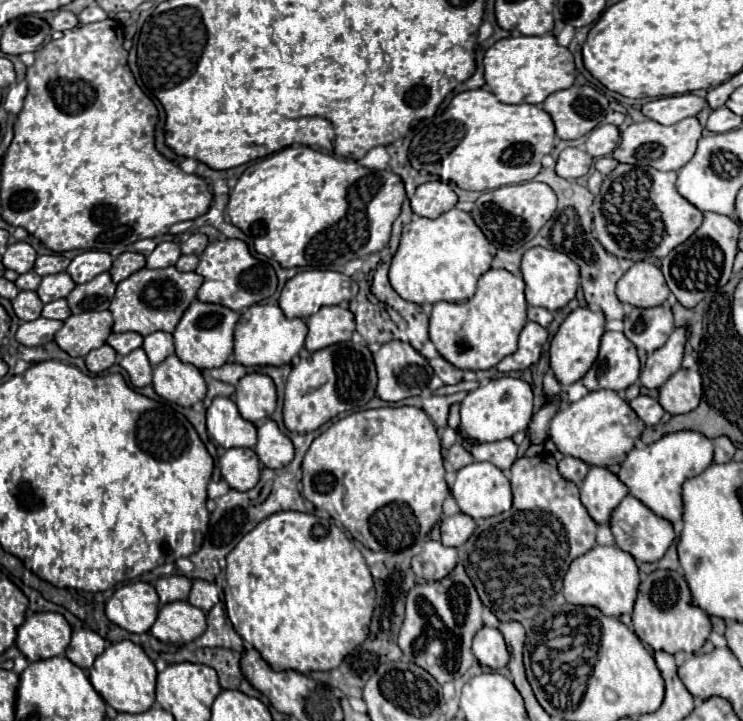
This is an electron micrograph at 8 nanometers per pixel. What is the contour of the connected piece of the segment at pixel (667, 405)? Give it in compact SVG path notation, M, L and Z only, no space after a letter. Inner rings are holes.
M680 368L668 382L660 388L658 402L668 414L692 412L702 398L702 380L698 372Z

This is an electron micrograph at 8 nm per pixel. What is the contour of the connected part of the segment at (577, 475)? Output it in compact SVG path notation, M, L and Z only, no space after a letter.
M564 456L560 462L558 462L558 470L560 470L560 474L566 478L566 480L570 480L570 482L574 482L574 484L582 484L582 480L586 478L586 474L588 474L588 464L584 464L582 460L576 460L576 458L572 458L572 456Z

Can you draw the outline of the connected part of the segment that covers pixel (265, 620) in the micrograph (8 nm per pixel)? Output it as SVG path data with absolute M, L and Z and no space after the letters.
M276 512L272 516L268 516L266 520L262 520L254 530L250 530L238 544L236 548L226 556L226 586L224 586L224 604L226 604L226 612L228 618L234 626L234 630L242 636L244 642L252 644L260 656L264 660L268 660L268 664L272 664L272 668L280 668L280 670L296 670L296 672L314 672L314 670L332 670L336 668L356 646L360 646L366 636L368 636L368 626L370 626L370 618L372 618L372 610L374 610L374 598L376 598L376 590L374 590L374 582L370 576L370 570L366 566L364 556L360 554L360 550L354 546L354 542L350 542L346 538L346 534L328 518L318 518L314 514L304 514L304 512Z

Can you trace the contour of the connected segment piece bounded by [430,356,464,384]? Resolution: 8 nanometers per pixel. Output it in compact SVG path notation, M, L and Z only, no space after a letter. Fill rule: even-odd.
M432 358L430 360L430 366L434 368L434 372L442 378L442 382L444 384L458 384L458 382L462 382L464 380L464 372L462 370L458 370L458 368L454 368L448 360L444 360L444 358Z

